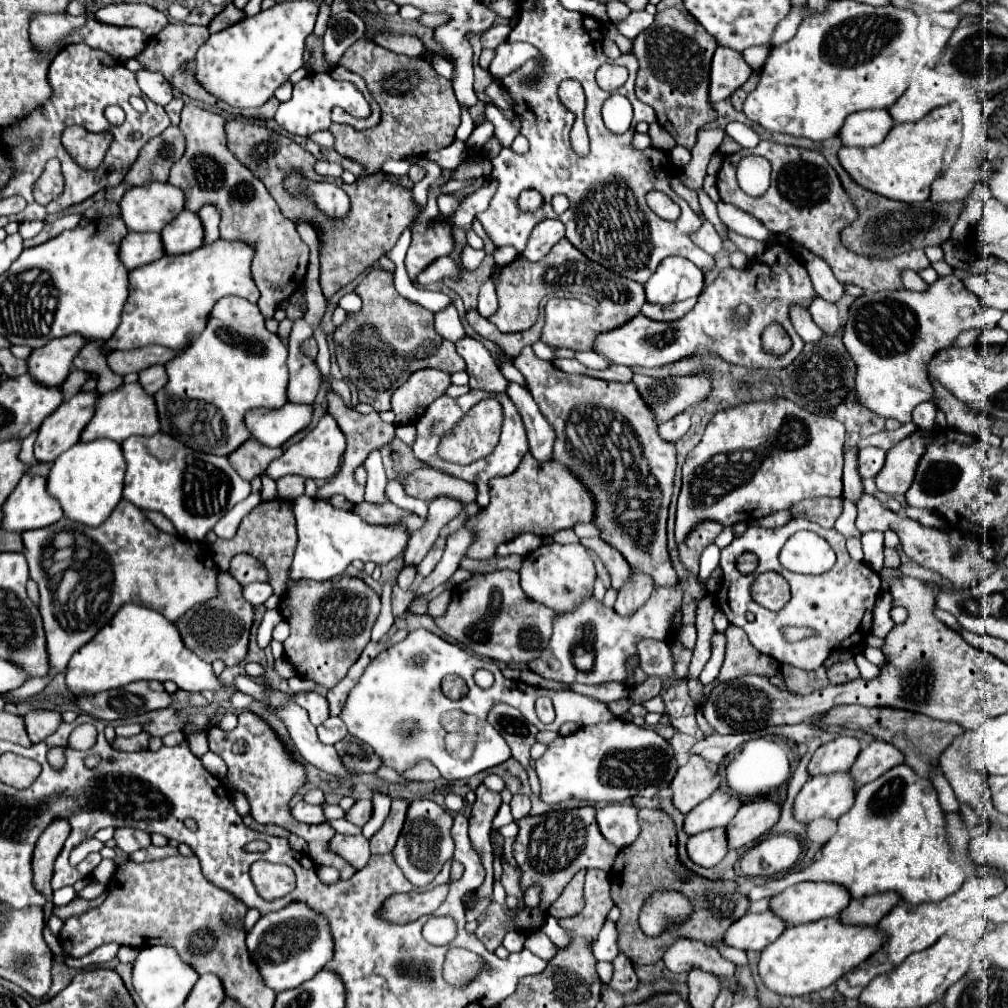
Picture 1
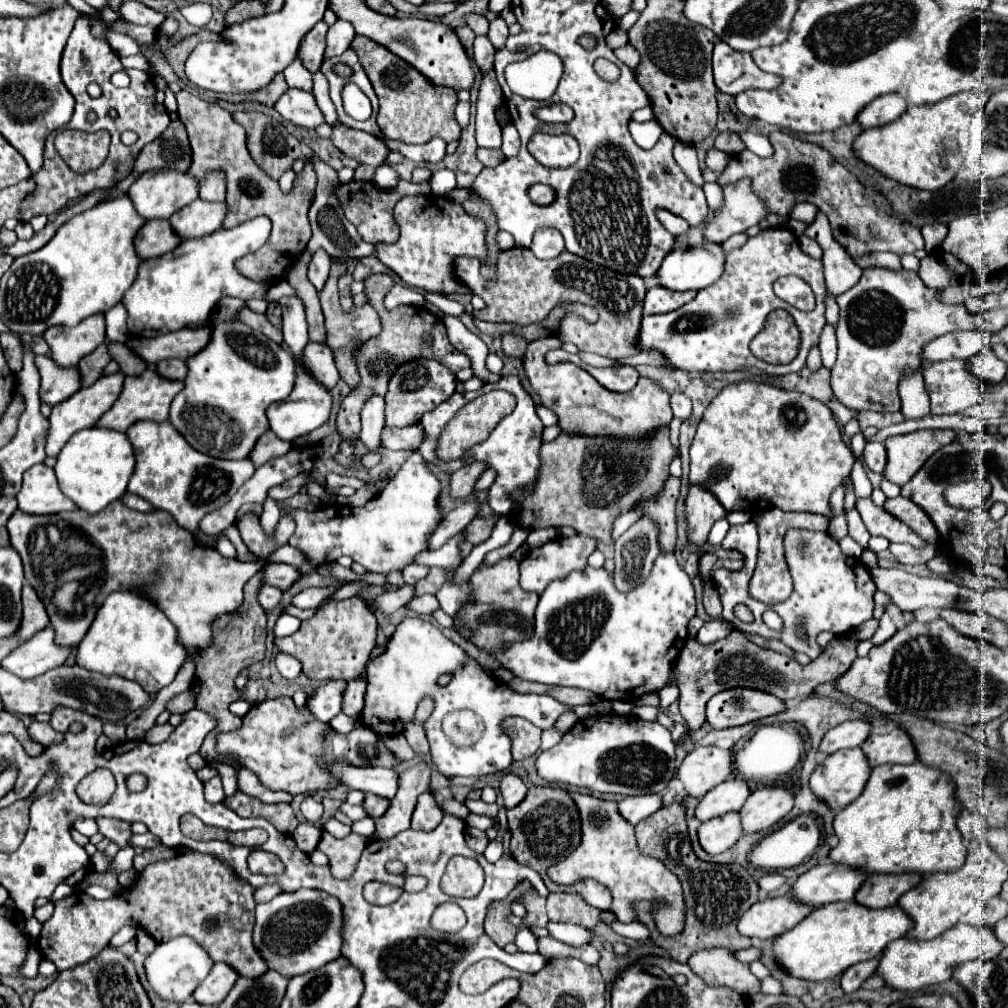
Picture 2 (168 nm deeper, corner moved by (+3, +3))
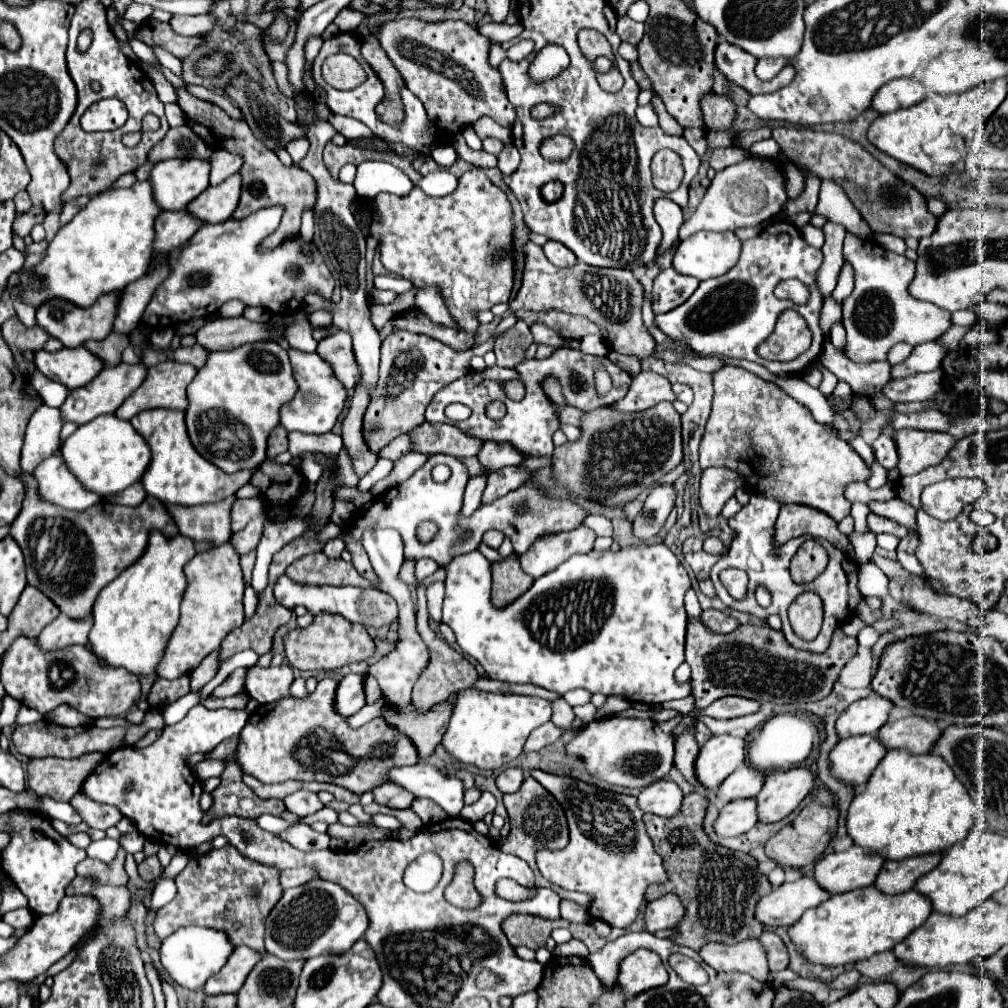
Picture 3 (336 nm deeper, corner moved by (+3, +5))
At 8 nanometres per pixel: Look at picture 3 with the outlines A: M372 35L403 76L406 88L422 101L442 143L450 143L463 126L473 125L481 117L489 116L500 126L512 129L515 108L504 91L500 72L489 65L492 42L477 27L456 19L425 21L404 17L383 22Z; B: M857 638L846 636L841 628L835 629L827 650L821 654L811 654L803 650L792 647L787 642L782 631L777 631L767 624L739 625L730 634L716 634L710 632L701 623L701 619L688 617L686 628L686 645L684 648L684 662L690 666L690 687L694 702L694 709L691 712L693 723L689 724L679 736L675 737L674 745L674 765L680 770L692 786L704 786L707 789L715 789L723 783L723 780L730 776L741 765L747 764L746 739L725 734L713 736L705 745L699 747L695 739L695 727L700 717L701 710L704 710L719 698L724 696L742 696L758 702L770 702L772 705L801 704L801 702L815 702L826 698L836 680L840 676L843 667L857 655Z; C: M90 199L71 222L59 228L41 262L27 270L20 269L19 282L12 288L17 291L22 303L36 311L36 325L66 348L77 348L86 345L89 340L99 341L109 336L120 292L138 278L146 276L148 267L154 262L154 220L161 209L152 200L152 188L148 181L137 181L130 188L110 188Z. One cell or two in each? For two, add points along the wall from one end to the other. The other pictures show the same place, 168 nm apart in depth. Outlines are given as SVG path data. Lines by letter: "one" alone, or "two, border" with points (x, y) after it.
A: one
B: two, border (700, 747), (695, 754), (693, 763), (694, 777), (700, 784)
C: two, border (119, 292), (103, 294), (84, 308), (73, 306), (62, 299), (51, 299), (37, 311)

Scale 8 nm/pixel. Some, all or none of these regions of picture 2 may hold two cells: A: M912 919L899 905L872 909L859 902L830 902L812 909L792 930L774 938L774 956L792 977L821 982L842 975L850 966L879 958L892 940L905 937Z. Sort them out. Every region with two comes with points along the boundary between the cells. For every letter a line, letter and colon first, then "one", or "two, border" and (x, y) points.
A: one

